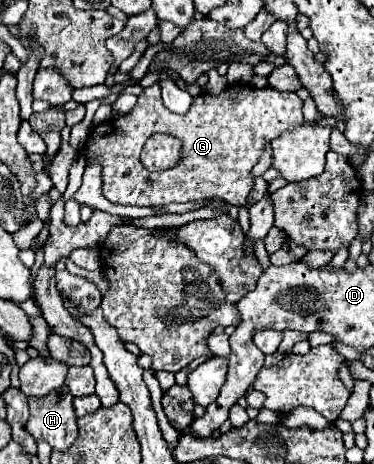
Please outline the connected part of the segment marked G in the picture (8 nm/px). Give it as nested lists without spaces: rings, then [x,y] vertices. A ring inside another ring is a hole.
[[[154,83],[138,95],[138,103],[132,111],[96,125],[82,147],[82,155],[88,163],[100,163],[104,171],[104,193],[112,203],[156,207],[218,197],[240,207],[246,203],[254,185],[250,171],[262,157],[266,145],[302,123],[302,99],[292,91],[284,93],[274,87],[256,89],[234,85],[222,95],[198,95],[194,107],[182,117],[166,111],[160,97],[160,85]],[[154,133],[168,133],[182,141],[176,167],[154,173],[142,165],[140,151]]]

